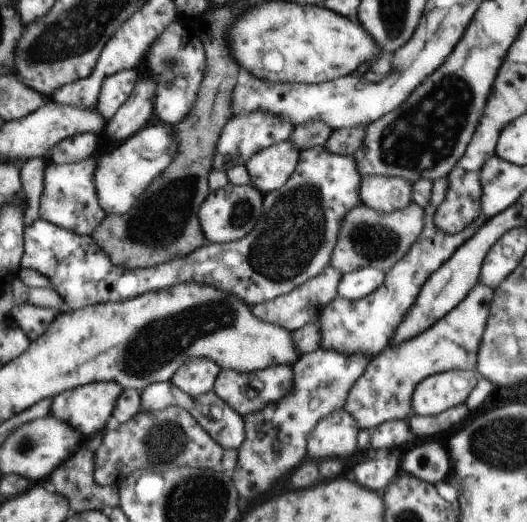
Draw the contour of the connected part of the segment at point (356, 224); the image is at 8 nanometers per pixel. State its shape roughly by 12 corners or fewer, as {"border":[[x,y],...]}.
{"border":[[414,202],[392,213],[364,204],[340,221],[330,265],[386,273],[422,233]]}

